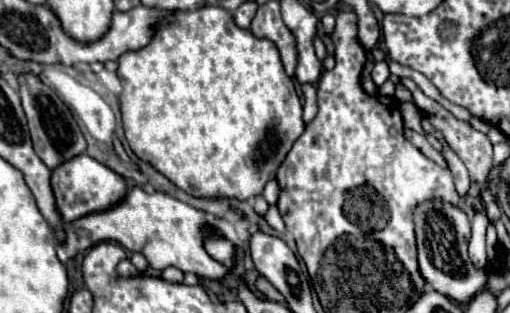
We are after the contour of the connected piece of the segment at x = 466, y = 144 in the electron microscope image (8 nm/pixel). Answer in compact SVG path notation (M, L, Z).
M404 77L404 79L402 79L402 85L408 87L408 89L412 91L416 105L418 105L418 107L422 109L422 113L430 119L430 123L432 123L436 129L442 131L442 135L446 137L446 141L448 141L448 145L452 147L452 151L454 151L454 153L464 161L466 169L470 171L470 179L482 183L482 181L488 177L490 169L492 169L492 143L490 143L490 139L488 139L484 133L472 129L466 121L458 121L458 119L456 119L450 111L446 111L438 101L426 97L426 95L420 91L420 87L418 87L412 79Z

